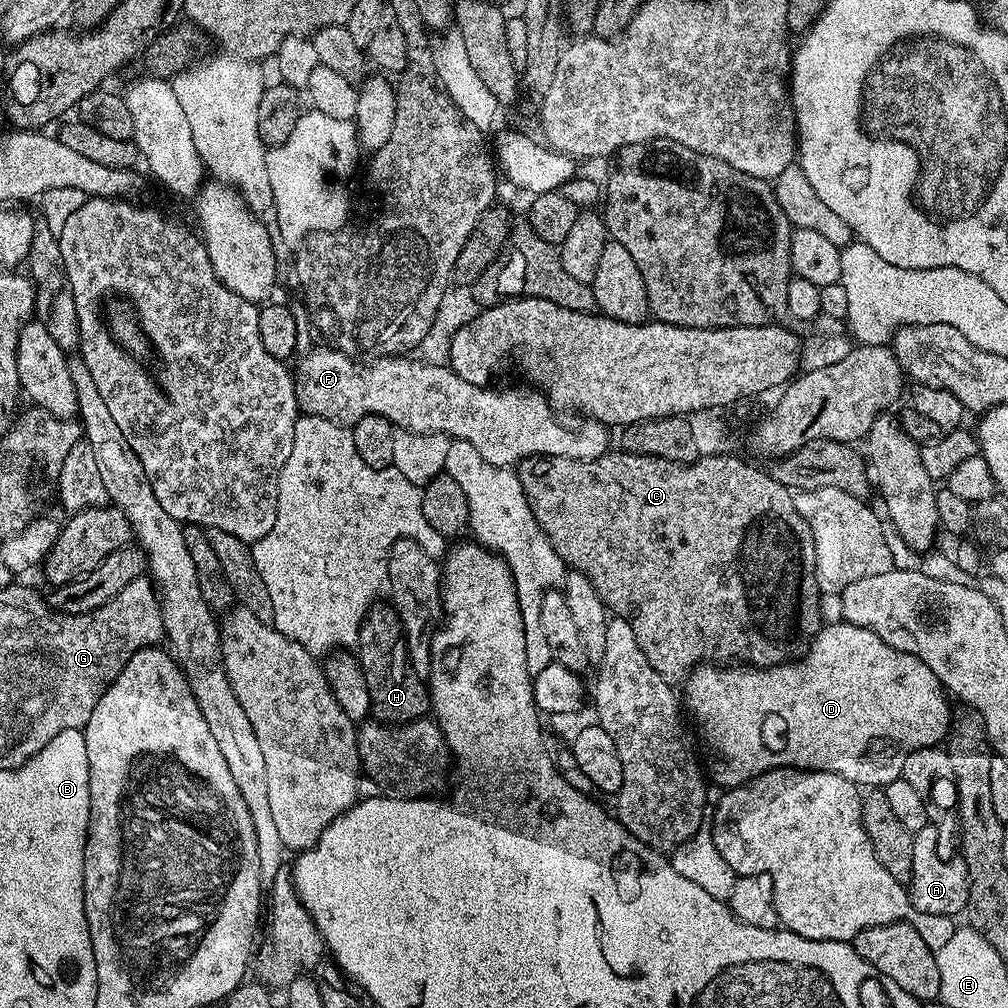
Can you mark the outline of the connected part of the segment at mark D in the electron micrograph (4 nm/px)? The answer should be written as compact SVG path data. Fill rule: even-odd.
M847 622L840 624L825 623L820 633L812 639L812 645L808 651L795 662L776 664L772 668L757 668L755 666L715 666L713 663L705 663L692 669L688 679L682 685L682 704L690 715L696 719L696 728L700 731L700 740L708 751L708 764L706 760L706 772L716 784L721 784L721 789L736 788L740 784L750 782L763 772L773 772L776 768L798 768L810 772L829 772L846 778L851 784L865 786L883 786L901 779L904 774L904 763L910 754L914 754L920 748L935 748L947 737L950 721L953 719L953 709L948 709L949 693L943 684L937 680L936 675L914 654L906 654L902 650L894 650L882 638L878 638L876 632L866 630L862 626L854 626Z

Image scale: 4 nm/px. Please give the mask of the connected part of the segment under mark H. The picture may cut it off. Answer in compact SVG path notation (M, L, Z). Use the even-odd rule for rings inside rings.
M377 603L366 614L356 639L354 655L360 661L360 672L366 678L366 690L372 703L371 715L379 723L393 726L408 724L412 720L423 720L429 715L428 685L417 676L408 661L408 643L404 637L404 627L400 615L391 603Z

